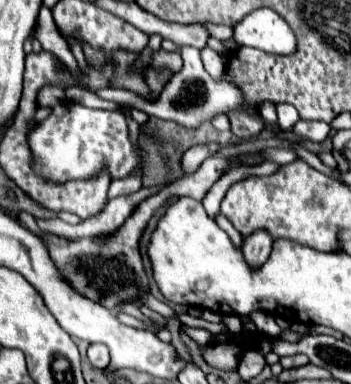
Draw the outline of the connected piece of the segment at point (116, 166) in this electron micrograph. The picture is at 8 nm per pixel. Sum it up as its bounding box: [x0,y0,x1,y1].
[28,101,138,183]

